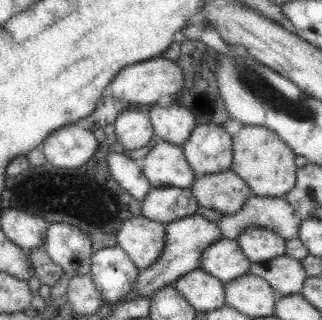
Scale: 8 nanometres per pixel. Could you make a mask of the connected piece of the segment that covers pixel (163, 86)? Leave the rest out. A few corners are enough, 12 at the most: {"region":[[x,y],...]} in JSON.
{"region":[[161,55],[121,68],[110,97],[146,108],[184,86]]}

